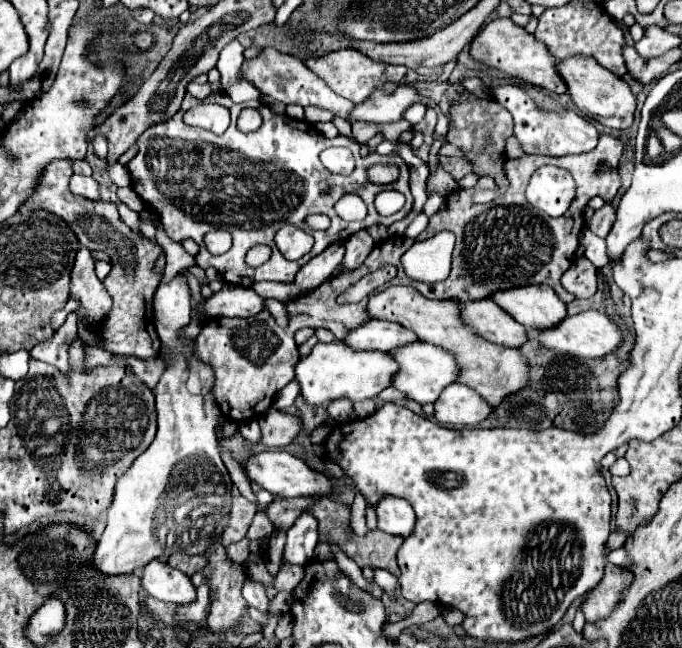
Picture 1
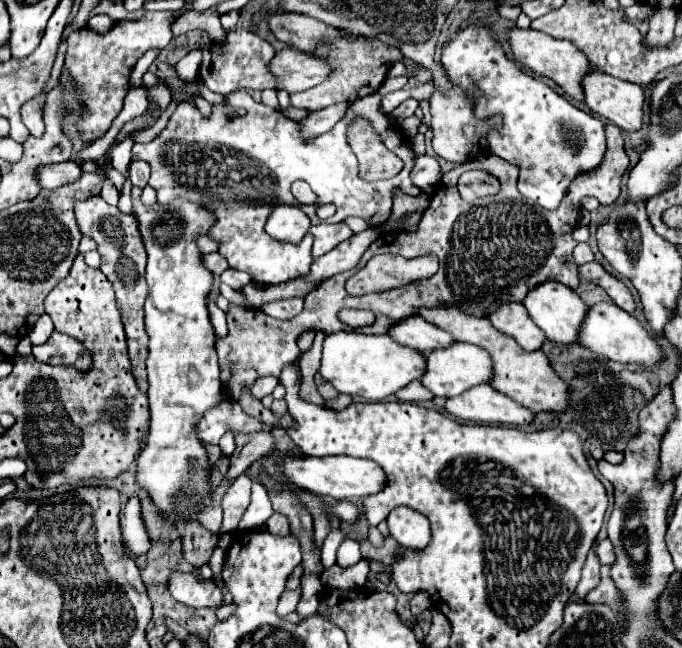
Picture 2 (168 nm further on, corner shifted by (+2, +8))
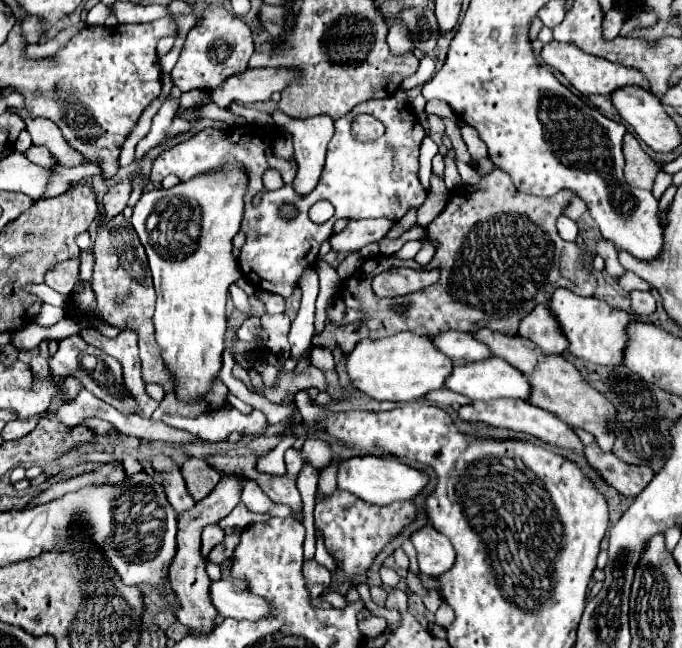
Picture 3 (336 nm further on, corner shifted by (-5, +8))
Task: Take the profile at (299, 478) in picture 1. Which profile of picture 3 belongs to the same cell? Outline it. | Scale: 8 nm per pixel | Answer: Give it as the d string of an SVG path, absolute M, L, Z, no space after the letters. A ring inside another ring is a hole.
M364 455L364 457L342 459L338 463L338 489L350 491L362 501L372 503L372 505L388 505L394 501L406 501L414 497L416 493L420 493L426 483L428 483L428 477L424 473L390 457Z

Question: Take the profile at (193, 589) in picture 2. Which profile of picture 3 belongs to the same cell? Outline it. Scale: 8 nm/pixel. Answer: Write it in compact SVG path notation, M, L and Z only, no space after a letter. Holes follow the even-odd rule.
M224 579L210 583L210 601L224 617L260 619L260 615L268 615L268 603L256 599L248 589Z

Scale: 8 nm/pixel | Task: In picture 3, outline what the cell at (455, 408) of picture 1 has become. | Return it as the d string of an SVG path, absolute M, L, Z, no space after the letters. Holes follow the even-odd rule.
M492 399L492 401L476 401L470 405L462 405L460 407L460 417L466 421L482 421L494 427L508 427L512 431L518 433L526 433L532 437L538 437L546 443L558 445L558 447L566 447L566 449L576 449L578 453L584 451L582 441L578 439L578 435L572 431L572 427L568 427L566 423L562 423L556 415L552 415L550 411L544 411L536 405L530 405L528 401L520 401L520 399Z

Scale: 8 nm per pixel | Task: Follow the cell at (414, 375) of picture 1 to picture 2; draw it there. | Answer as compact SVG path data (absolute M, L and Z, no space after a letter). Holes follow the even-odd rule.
M455 343L449 349L439 349L427 355L427 371L421 377L421 383L433 393L433 395L443 395L443 397L457 397L469 387L491 383L493 379L493 365L489 359L489 353L477 345L469 343Z

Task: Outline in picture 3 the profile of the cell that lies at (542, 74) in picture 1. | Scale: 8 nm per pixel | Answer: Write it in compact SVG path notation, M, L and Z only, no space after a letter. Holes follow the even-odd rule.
M550 41L542 47L540 51L540 57L542 61L560 71L568 83L578 89L582 95L586 95L590 101L598 101L602 103L602 111L604 113L610 113L614 115L614 107L612 107L612 101L610 101L610 93L622 85L640 85L644 87L644 83L648 83L644 77L640 77L636 71L630 71L630 67L620 67L618 63L612 63L612 61L604 61L596 55L590 55L590 53L584 53L580 47L576 47L574 43L560 43L560 41Z

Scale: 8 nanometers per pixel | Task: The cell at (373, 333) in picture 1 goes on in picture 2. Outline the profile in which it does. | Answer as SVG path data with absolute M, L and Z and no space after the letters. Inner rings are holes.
M409 317L395 323L389 329L389 335L401 345L413 347L423 355L427 355L429 351L437 351L441 347L449 347L449 343L455 343L455 339L447 331L439 329L433 323L427 323L423 317Z

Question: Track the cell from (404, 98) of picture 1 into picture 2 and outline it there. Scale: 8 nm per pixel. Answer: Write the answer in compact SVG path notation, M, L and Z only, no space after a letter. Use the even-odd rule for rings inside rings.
M337 103L333 107L325 107L325 109L309 113L307 117L303 117L299 121L301 137L305 141L309 141L309 139L315 139L317 135L323 135L323 133L331 131L333 125L345 115L345 109L347 109L347 103Z

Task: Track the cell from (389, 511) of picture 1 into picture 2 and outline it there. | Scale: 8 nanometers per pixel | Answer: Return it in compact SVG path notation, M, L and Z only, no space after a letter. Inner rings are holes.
M409 507L393 509L387 517L387 525L391 537L411 551L423 551L429 545L431 539L429 521Z

